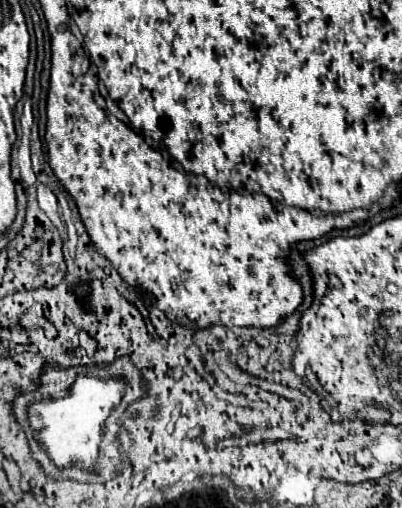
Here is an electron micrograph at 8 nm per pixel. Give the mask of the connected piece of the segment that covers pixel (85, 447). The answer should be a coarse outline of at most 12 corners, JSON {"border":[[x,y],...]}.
{"border":[[79,374],[27,408],[55,468],[99,474],[105,420],[123,378]]}

